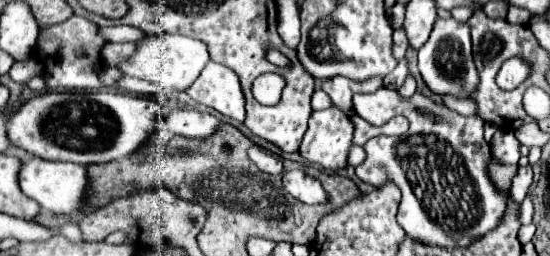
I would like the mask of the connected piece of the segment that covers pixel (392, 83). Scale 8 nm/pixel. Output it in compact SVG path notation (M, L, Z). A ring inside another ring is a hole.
M402 59L402 61L398 63L398 67L396 67L390 75L384 77L384 85L390 87L390 89L400 89L400 85L404 83L406 73L408 73L408 65L406 65L406 59Z

